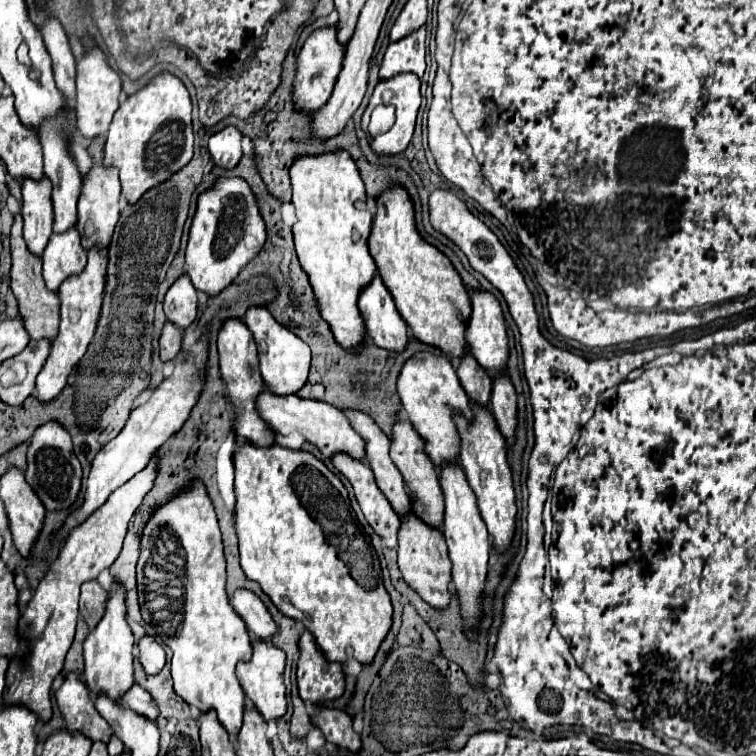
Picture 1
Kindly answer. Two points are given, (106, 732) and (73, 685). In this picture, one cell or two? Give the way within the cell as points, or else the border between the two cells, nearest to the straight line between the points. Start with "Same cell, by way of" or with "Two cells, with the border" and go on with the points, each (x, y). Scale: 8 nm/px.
Same cell, by way of (84, 708)

